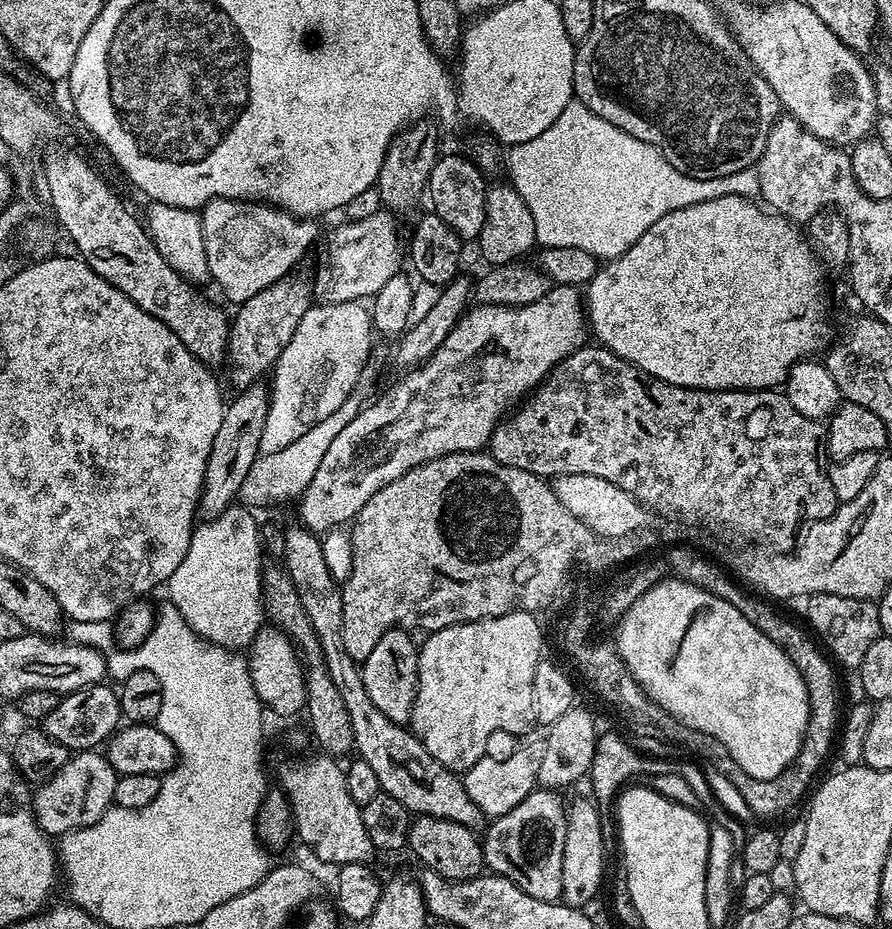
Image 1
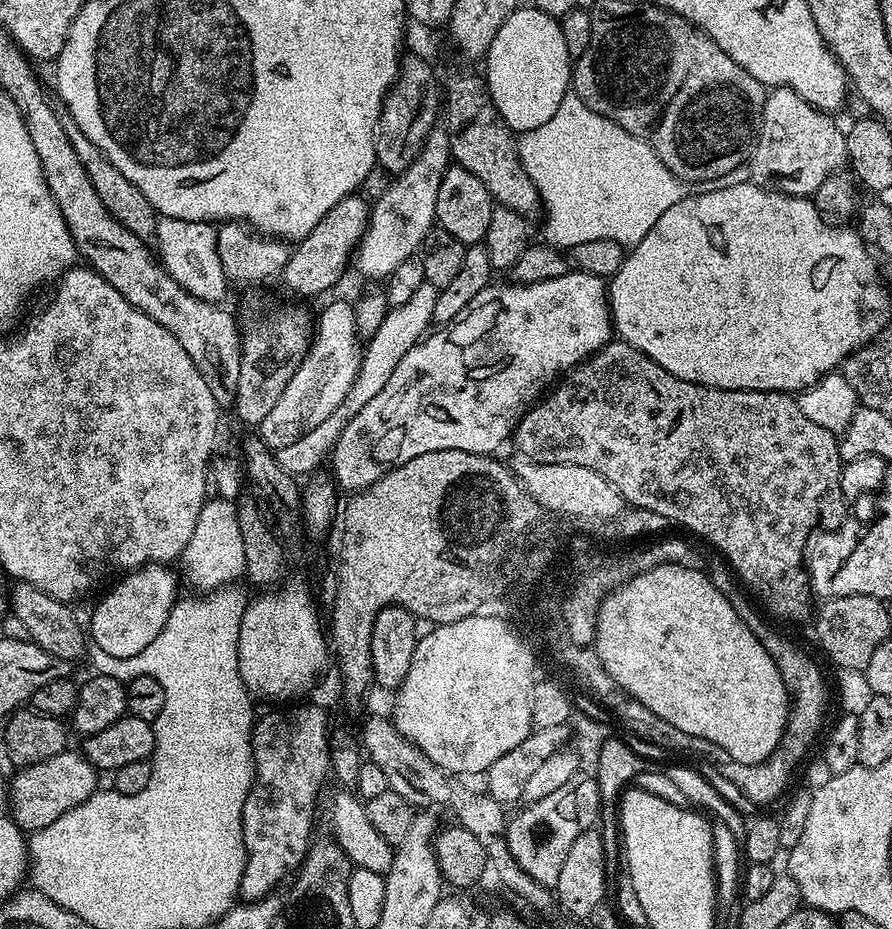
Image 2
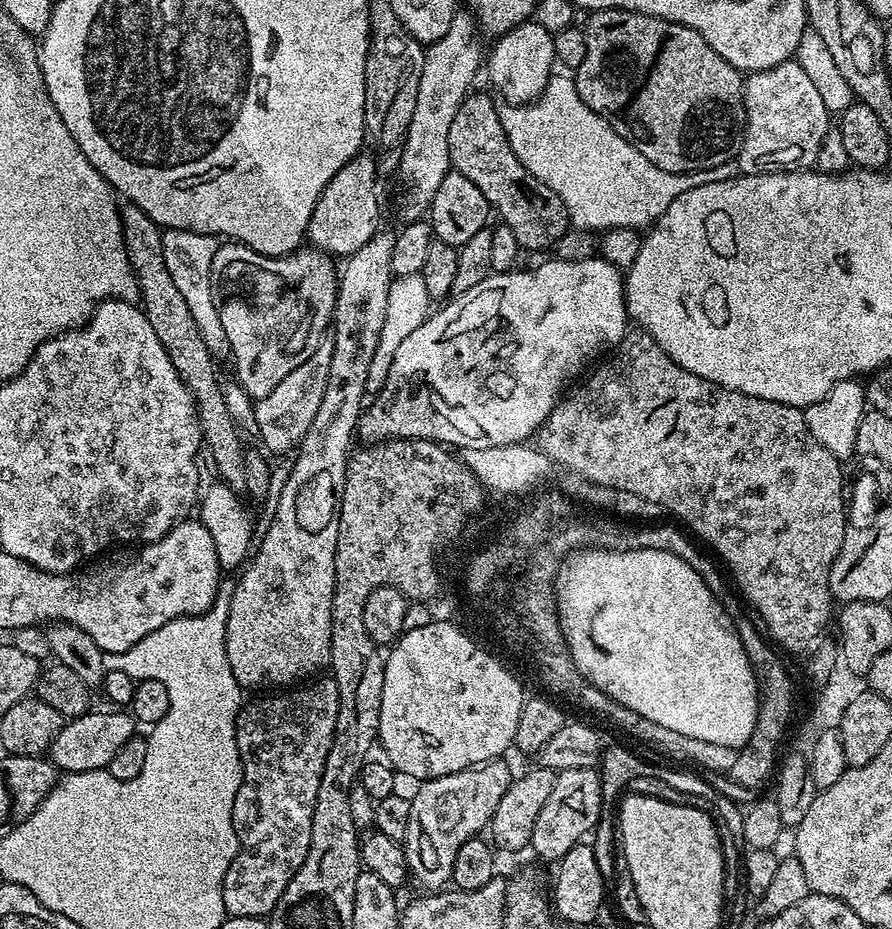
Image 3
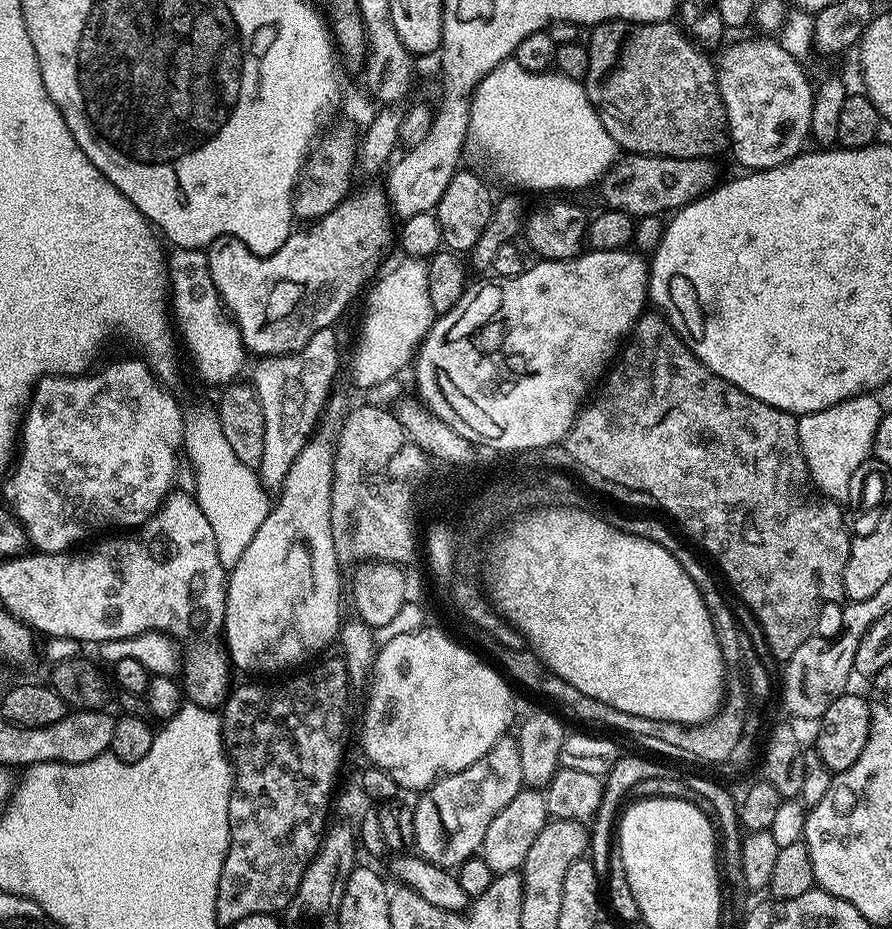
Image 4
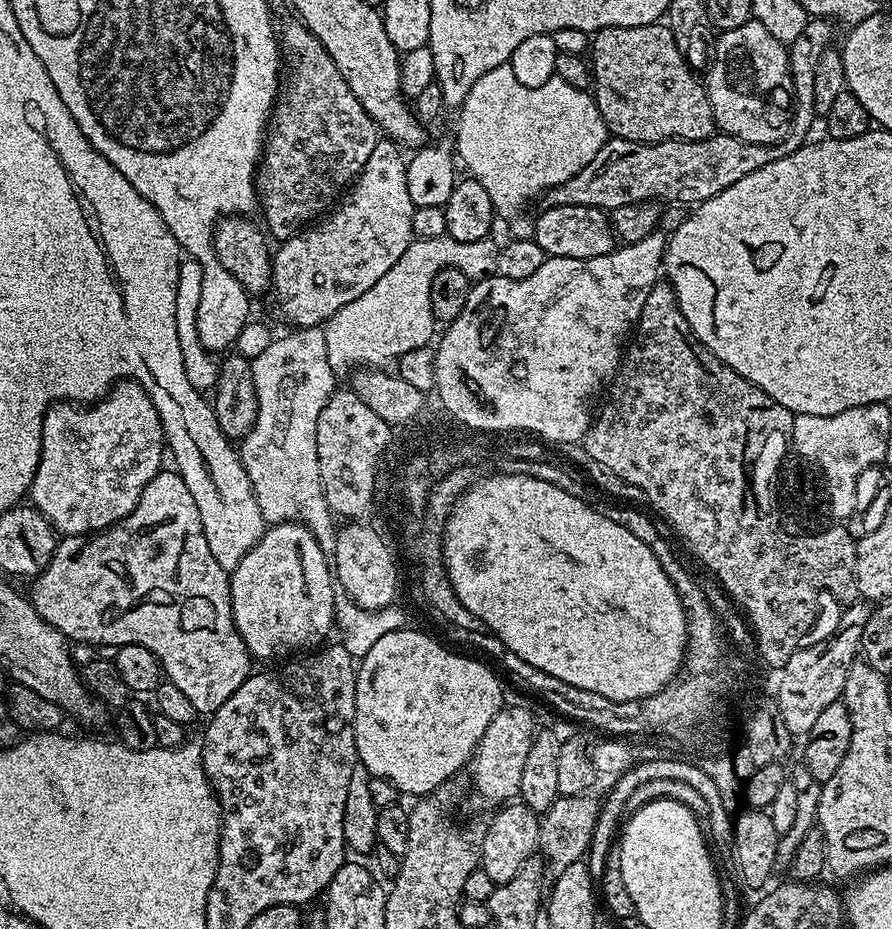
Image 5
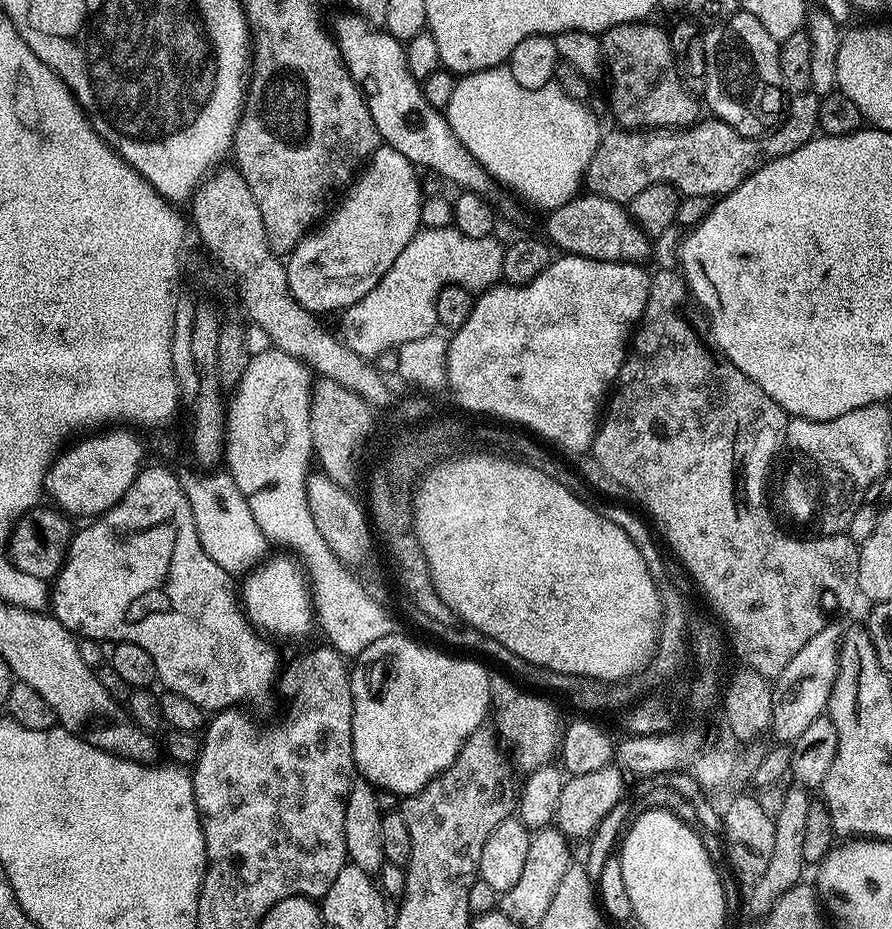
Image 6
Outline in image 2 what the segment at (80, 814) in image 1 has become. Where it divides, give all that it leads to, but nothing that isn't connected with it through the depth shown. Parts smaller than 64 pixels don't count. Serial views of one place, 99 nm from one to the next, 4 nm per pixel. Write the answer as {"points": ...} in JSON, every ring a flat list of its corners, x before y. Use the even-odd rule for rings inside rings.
{"points":[[65,750,46,762,31,764,30,767,17,771,17,776,10,780,12,820,22,830,37,832,50,826,58,818,62,818,62,814,86,802,86,798,90,798,97,791,97,769,79,751,72,751]]}

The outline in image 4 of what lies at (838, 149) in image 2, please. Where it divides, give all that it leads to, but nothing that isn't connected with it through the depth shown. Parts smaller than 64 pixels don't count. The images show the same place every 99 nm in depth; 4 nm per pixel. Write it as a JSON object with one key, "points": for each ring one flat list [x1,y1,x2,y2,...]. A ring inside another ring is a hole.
{"points":[[760,38,764,40,740,40,725,47,719,53,716,64,716,81,718,90,722,94,722,102,726,106,726,118,728,119,728,138,730,141,731,155,736,155,736,160,744,170,759,170,773,168,784,164,787,160,793,160,805,151,809,143,812,123,812,97,814,95,813,81,808,81,804,73,805,65,796,60,775,39]]}

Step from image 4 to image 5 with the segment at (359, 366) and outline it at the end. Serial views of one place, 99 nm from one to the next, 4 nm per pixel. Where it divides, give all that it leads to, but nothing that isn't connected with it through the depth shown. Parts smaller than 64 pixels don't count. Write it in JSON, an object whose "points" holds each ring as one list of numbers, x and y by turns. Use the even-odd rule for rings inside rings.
{"points":[[446,234,429,240,413,239,406,254,402,254,402,258,398,258,398,262,394,262,394,266,390,266,390,270,386,270,386,274,382,274,382,278,378,278,378,282,374,282,370,290,366,290,366,294,354,298,354,302,346,302,342,310,338,310,324,321,322,327,326,338,326,354,333,373,341,374,340,372,347,370,348,364,380,366,387,359,398,360,407,351,425,347,429,343,427,340,432,336,432,328,434,329,430,310,430,286,434,282,434,274,438,274,438,270,443,268,457,268,473,282,493,275,496,272,497,249,492,248,492,243,491,239,487,239,463,244,451,240]]}

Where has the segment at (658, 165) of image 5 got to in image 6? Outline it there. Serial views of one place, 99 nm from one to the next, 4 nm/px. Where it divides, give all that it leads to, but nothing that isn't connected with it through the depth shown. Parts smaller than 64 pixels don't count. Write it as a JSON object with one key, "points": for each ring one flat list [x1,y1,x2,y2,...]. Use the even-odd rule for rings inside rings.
{"points":[[801,30,790,34,790,38,779,41,780,69,784,75,786,89,786,118,781,120,771,132,757,138,743,136,738,130,731,128,726,122,715,118,697,119,695,124,687,128,645,128,643,130,615,130,605,131,600,137,600,145,590,162,586,173,586,184,593,193,610,198,614,202,625,206,631,205,632,200,646,186,651,184,672,184,677,192,684,196,711,196,719,198,733,192,745,178,751,176,761,164,769,161,774,156,794,154,806,142,810,142,817,135,820,123,818,110,820,97,812,91,810,82,810,38,807,31]]}

